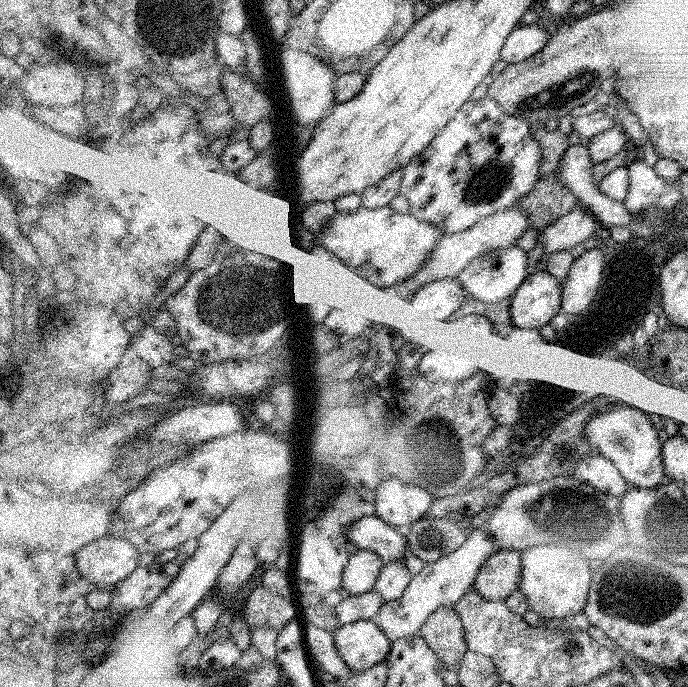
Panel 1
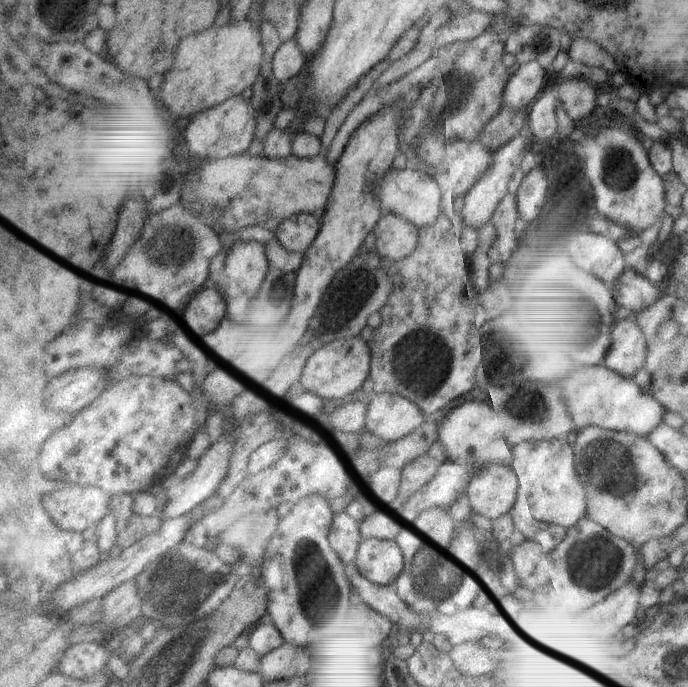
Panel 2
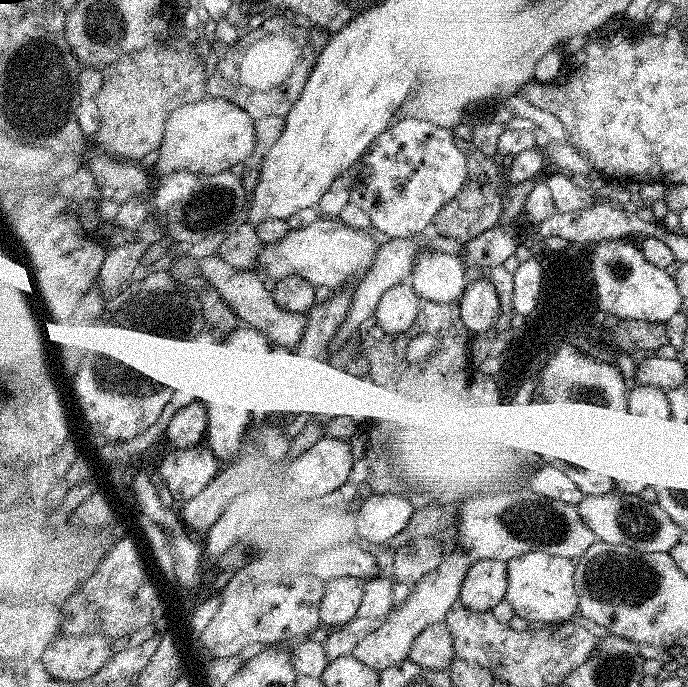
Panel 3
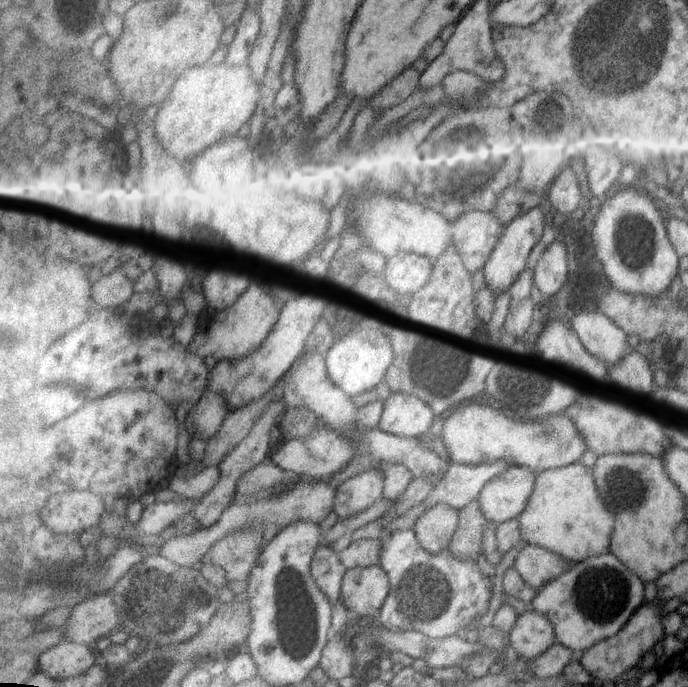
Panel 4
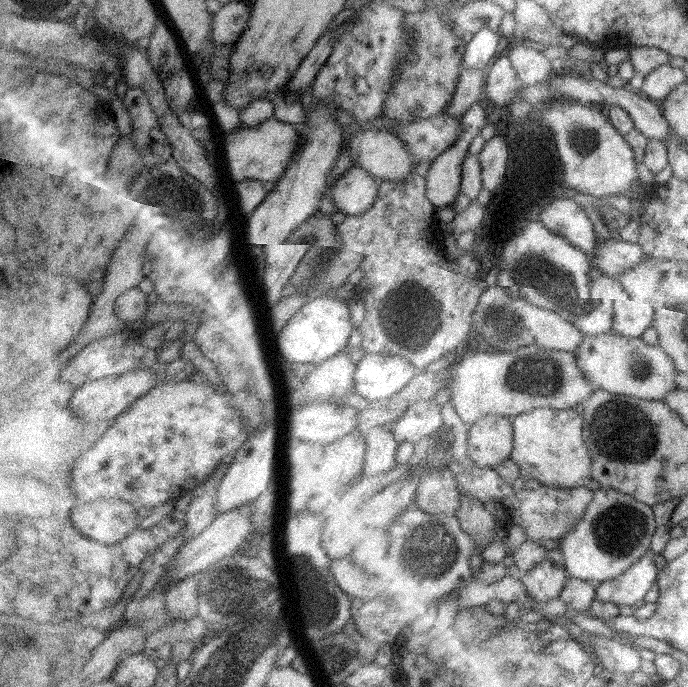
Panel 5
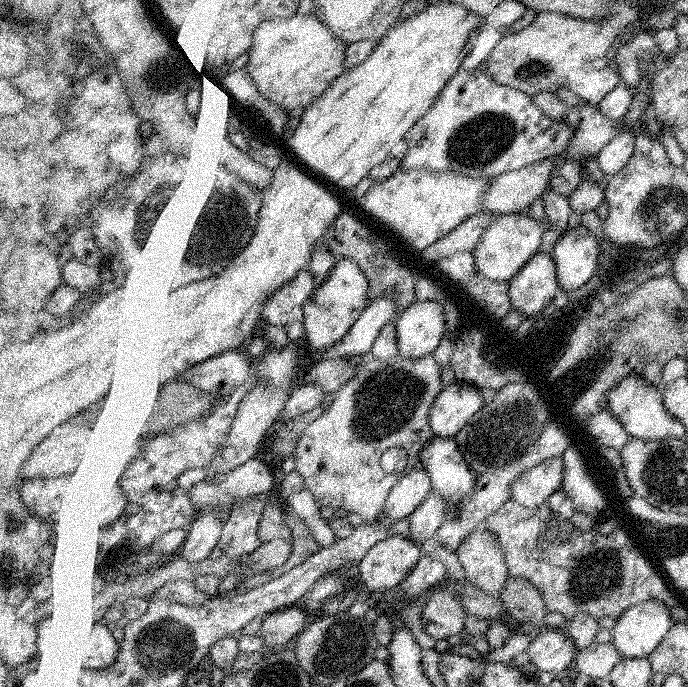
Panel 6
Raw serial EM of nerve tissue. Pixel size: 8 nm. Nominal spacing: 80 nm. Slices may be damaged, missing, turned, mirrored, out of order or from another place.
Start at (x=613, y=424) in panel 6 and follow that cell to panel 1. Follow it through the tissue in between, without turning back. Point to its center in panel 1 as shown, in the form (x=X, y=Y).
(x=595, y=470)

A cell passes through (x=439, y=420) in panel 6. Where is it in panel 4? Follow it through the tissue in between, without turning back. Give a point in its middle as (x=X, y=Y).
(x=405, y=415)

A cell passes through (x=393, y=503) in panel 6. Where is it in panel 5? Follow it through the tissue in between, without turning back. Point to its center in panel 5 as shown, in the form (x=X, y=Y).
(x=346, y=457)

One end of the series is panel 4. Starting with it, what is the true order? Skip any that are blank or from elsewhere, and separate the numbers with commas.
4, 2, 5, 3, 1, 6

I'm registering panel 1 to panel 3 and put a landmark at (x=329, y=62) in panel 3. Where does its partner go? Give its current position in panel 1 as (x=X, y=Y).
(x=417, y=26)

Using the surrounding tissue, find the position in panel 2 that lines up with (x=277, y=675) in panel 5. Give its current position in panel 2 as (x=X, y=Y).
(x=221, y=672)

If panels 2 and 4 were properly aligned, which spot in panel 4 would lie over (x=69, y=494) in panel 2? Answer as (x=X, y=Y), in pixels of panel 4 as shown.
(x=64, y=494)

